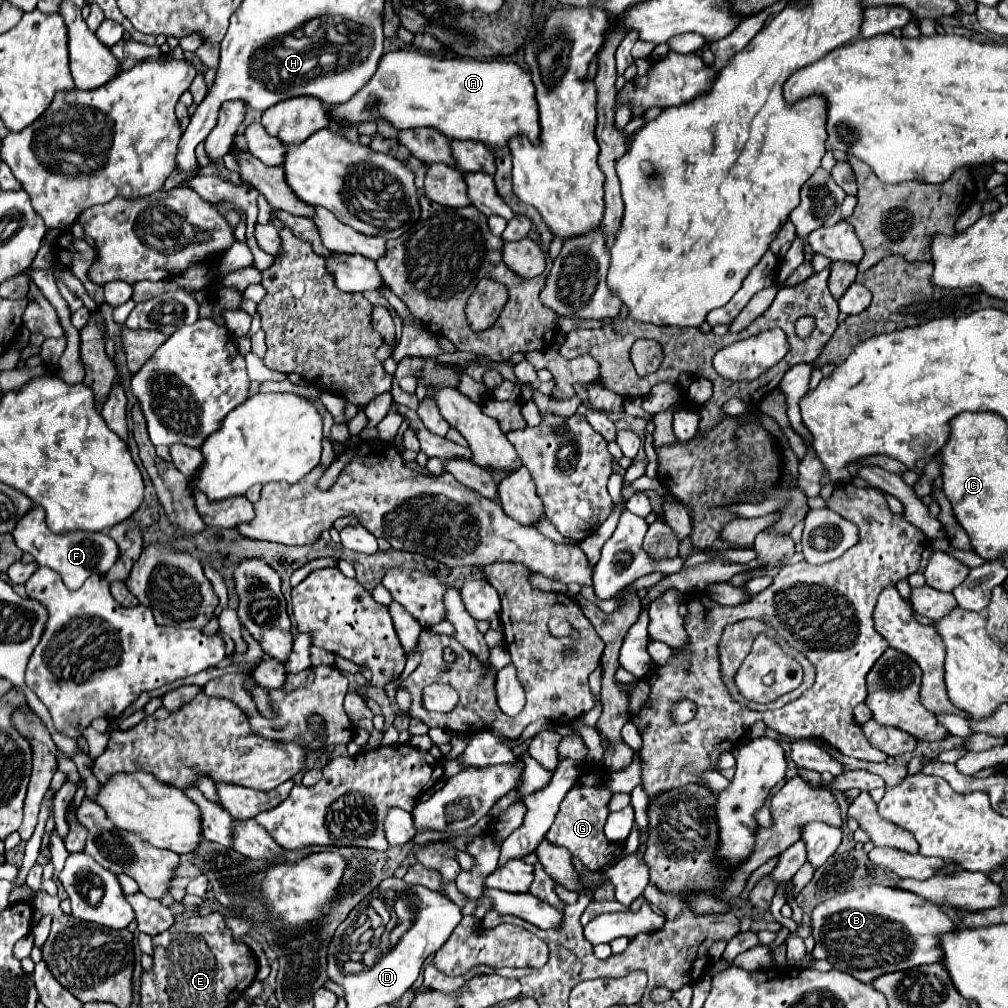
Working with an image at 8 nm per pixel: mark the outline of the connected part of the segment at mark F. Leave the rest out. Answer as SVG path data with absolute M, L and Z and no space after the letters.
M33 506L17 522L13 538L15 538L15 544L23 552L29 552L39 566L47 566L59 572L69 590L81 588L81 584L93 574L103 576L113 566L113 560L117 560L117 544L113 544L113 538L109 538L107 532L95 532L93 536L85 536L81 532L73 532L69 536L57 536L49 532L45 524L45 510L41 506Z

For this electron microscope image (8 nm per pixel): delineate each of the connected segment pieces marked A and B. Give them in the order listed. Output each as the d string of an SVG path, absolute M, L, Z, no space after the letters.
M397 50L397 52L387 52L381 62L379 62L379 70L375 72L375 76L369 80L369 84L365 88L361 88L361 92L357 92L357 96L353 96L353 100L337 106L331 110L331 122L335 122L337 126L349 122L353 126L357 126L361 120L373 120L373 118L385 118L389 120L395 128L419 128L419 126L431 126L431 128L437 128L439 132L443 132L447 138L457 138L457 140L477 140L477 142L483 142L485 146L489 148L503 148L509 144L509 140L513 136L527 136L531 144L539 144L539 132L541 132L541 126L539 126L539 112L537 112L537 100L535 100L535 94L533 94L533 84L531 84L531 74L521 68L519 64L511 62L511 60L473 60L473 58L437 58L437 56L431 56L431 54L425 54L425 52L417 52L417 50Z
M871 884L841 892L811 910L811 936L815 938L811 954L827 960L835 970L871 982L887 972L939 962L941 950L935 936L953 930L953 926L937 904L901 888Z

